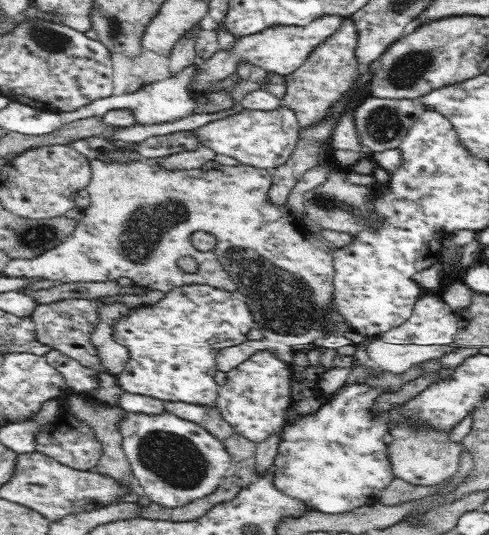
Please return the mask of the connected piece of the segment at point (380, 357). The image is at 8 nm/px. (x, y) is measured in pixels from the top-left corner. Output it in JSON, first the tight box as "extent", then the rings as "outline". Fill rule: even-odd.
{"extent":[368,337,463,375],"outline":[[[370,337],[369,341],[373,341],[368,346],[369,363],[393,375],[401,375],[401,373],[407,372],[410,367],[416,364],[423,364],[430,360],[439,361],[442,356],[451,354],[457,351],[457,349],[463,349],[458,348],[456,345],[387,344],[380,339],[370,339]]]}

